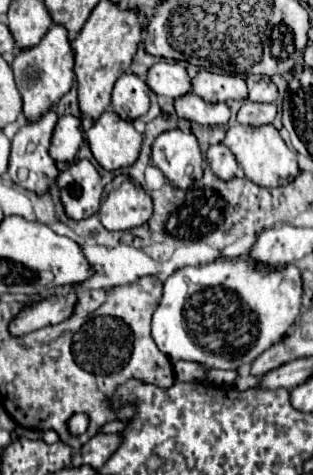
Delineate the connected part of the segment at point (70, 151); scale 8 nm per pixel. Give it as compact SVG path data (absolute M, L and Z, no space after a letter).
M61 116L51 138L49 154L55 162L73 162L81 142L83 142L81 120L75 116Z

